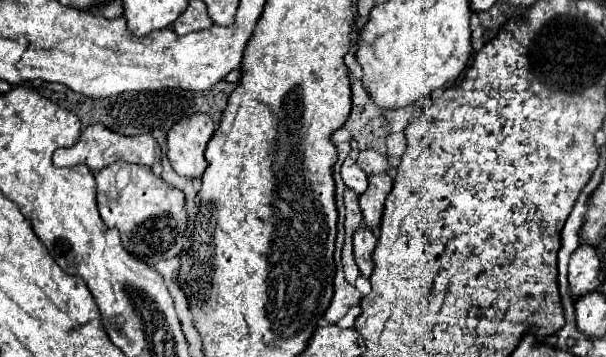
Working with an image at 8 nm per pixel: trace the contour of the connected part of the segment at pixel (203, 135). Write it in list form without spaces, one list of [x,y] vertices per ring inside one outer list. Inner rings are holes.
[[[194,113],[180,119],[168,131],[168,161],[172,169],[190,179],[198,179],[204,171],[204,151],[214,133],[214,121],[206,113]]]

